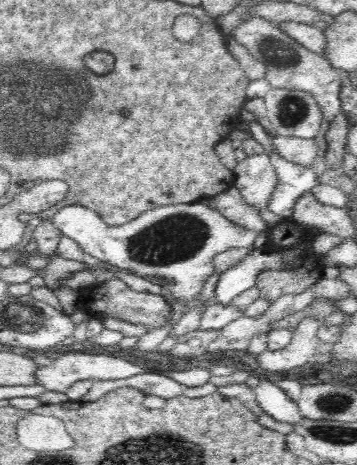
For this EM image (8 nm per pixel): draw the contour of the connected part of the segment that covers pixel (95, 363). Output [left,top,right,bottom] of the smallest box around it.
[35,349,144,394]

